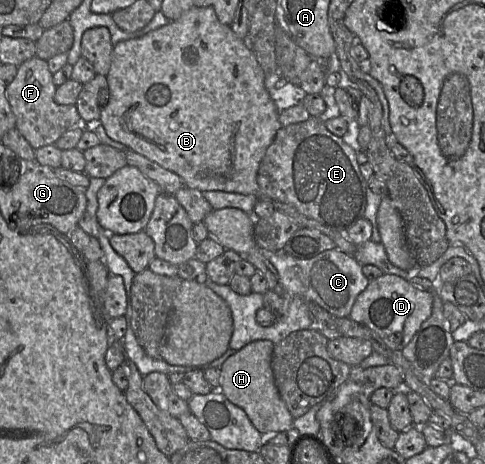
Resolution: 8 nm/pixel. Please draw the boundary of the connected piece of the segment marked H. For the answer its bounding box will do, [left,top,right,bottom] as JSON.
[218,340,293,435]

